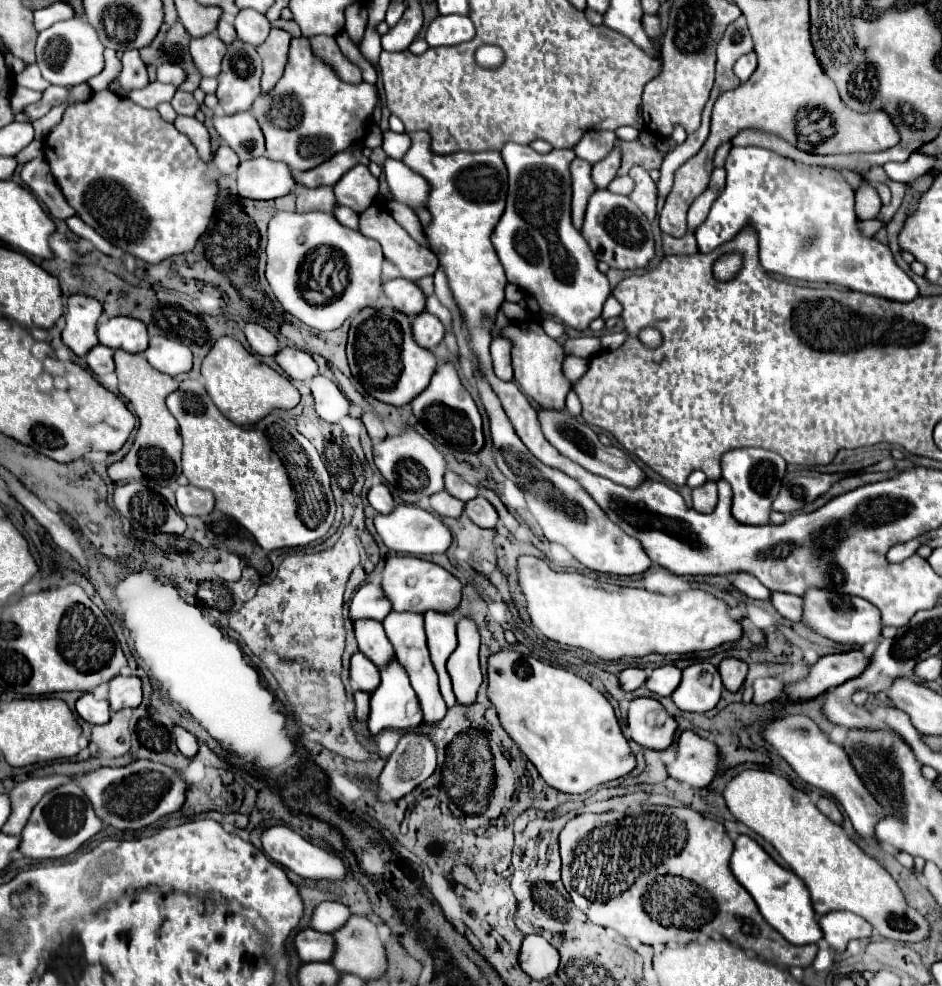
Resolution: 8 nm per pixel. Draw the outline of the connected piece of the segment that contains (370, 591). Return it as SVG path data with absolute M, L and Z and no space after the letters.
M368 582L354 594L348 612L350 612L352 622L356 622L360 618L370 618L370 620L382 622L390 610L392 610L390 602L384 598L380 586Z

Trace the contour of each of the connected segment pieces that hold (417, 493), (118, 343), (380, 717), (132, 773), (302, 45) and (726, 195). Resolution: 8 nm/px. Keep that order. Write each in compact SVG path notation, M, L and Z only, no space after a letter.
M406 428L402 434L388 436L386 440L374 444L374 464L388 482L388 488L398 502L418 504L424 496L432 496L444 490L442 454L412 428Z
M110 318L108 322L98 326L98 340L100 344L112 348L112 350L126 350L132 354L144 352L148 348L148 336L146 326L136 318Z
M392 660L386 668L382 668L380 672L380 686L376 688L376 692L372 692L370 698L370 716L368 716L368 730L372 736L380 734L386 728L392 730L412 730L422 722L422 712L418 706L418 698L408 682L408 676L404 672L404 668Z
M134 760L122 768L98 768L70 778L74 784L84 788L96 816L116 830L140 830L158 818L176 812L184 804L188 790L188 784L172 772L172 768L150 760Z
M300 36L292 38L288 64L276 88L258 96L256 104L252 104L252 112L264 132L266 156L288 164L292 172L304 172L348 150L356 140L362 142L376 104L376 86L366 82L346 84L332 72L330 64L324 64L324 60L312 52L310 40Z
M754 146L732 148L724 169L724 192L696 230L700 252L712 252L750 226L758 236L758 258L766 272L794 280L838 284L892 302L910 302L918 296L918 286L896 266L890 248L858 234L854 192L838 172L806 168Z

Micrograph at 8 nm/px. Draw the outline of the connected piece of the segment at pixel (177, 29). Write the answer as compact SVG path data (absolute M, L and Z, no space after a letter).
M176 22L166 32L166 38L164 38L162 50L160 50L160 60L156 64L160 64L160 62L176 62L176 64L180 64L188 74L186 82L180 88L186 90L186 92L192 92L192 90L198 88L202 76L196 70L196 66L194 66L194 62L192 62L192 58L188 54L188 44L190 44L190 34L186 32L186 28L180 22Z

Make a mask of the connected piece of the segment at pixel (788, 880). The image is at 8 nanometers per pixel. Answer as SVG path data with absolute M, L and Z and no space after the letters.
M738 836L734 842L734 854L732 854L732 872L736 880L750 892L750 896L756 900L764 920L776 928L788 942L802 946L802 944L814 944L822 938L822 930L816 922L814 908L810 904L810 892L804 880L796 876L792 870L786 870L778 866L752 838Z

